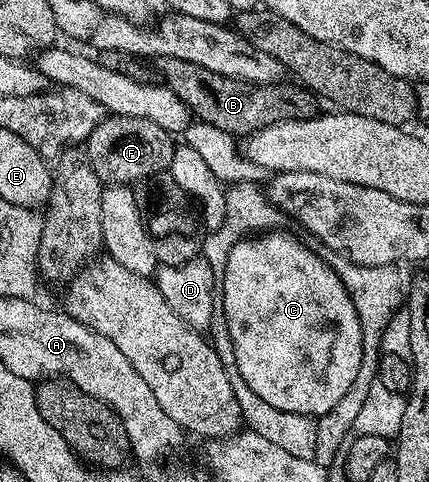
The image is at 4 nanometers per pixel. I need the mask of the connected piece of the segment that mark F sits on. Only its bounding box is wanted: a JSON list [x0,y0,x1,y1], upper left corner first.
[85,116,177,185]

